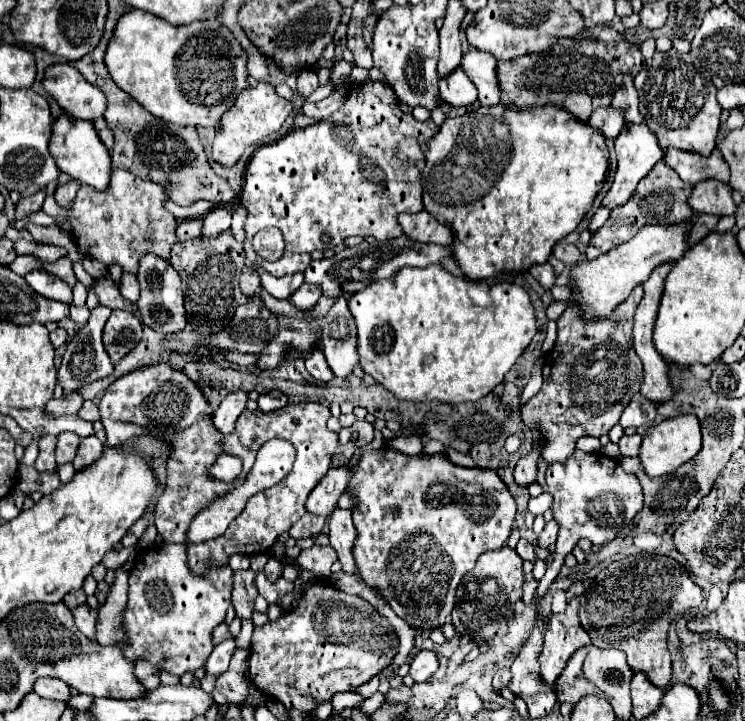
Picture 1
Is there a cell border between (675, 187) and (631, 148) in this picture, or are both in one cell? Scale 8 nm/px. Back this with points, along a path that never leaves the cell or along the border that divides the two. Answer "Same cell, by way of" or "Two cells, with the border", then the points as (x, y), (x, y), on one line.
Two cells, with the border (612, 209), (625, 204), (637, 189), (639, 182), (647, 176), (659, 160), (663, 159)

